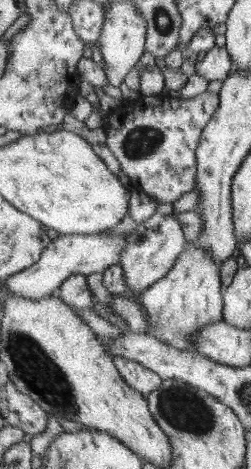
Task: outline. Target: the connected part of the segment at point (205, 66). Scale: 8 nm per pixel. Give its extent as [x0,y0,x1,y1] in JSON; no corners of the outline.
[196,45,234,81]

